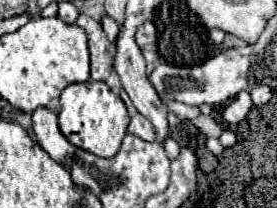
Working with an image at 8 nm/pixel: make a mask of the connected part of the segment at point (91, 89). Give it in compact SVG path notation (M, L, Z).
M89 80L83 84L69 84L61 92L59 128L65 134L65 138L77 148L83 148L101 158L111 158L119 152L127 126L129 126L127 108L119 94L115 94L105 82Z

